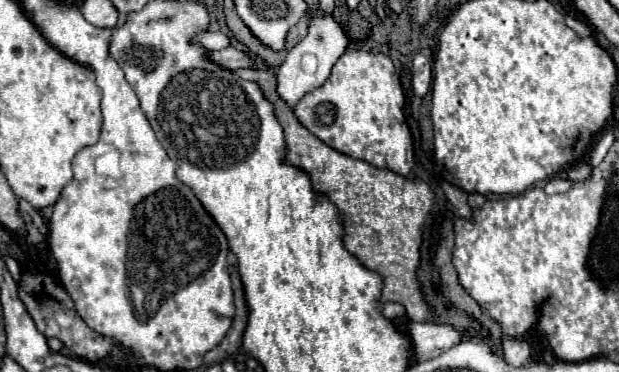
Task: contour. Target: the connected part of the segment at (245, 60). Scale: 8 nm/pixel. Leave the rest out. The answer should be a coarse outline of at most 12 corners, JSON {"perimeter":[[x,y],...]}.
{"perimeter":[[234,46],[208,52],[210,60],[228,70],[254,66],[246,52]]}

